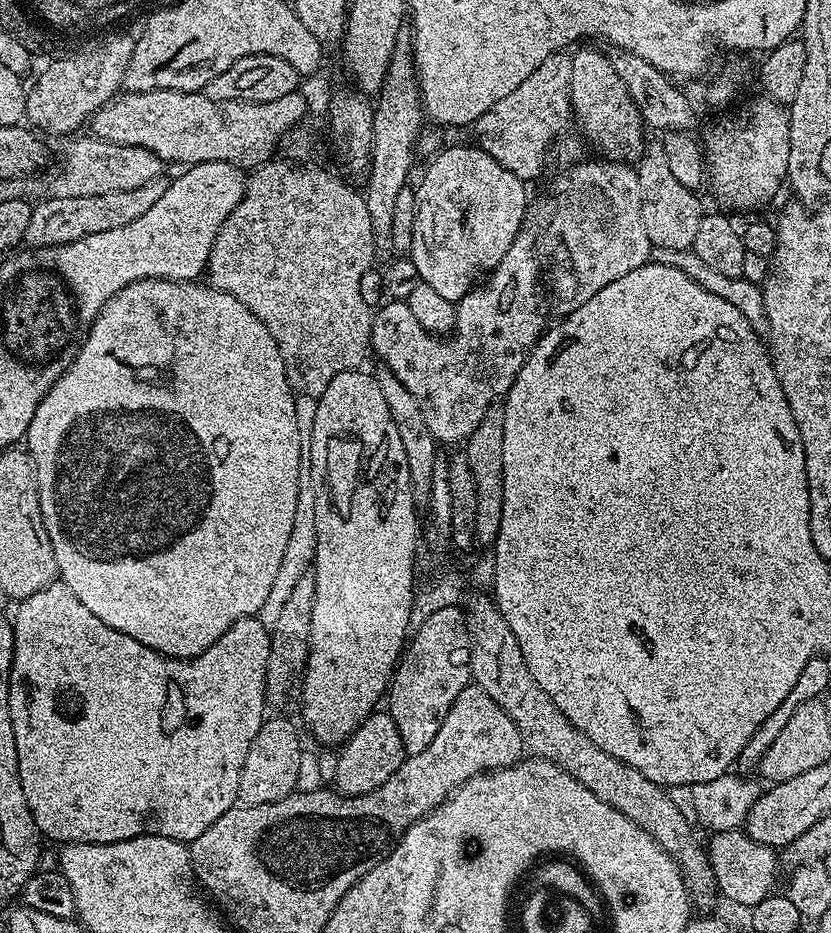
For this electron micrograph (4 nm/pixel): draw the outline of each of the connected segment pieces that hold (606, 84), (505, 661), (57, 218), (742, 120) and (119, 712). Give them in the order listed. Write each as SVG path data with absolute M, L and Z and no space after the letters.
M579 48L571 53L570 66L570 98L574 120L576 116L585 138L597 144L609 161L636 162L643 154L646 143L646 125L640 119L640 111L622 78L618 78L611 59L596 48Z
M491 599L480 600L472 609L467 609L466 619L472 680L479 688L486 690L486 694L490 694L490 698L494 698L494 702L506 710L506 714L510 714L510 722L518 726L518 734L525 749L533 757L554 762L554 766L582 782L590 794L602 798L602 802L614 806L639 828L651 834L654 842L658 842L658 846L662 846L662 850L666 850L666 854L670 854L670 858L674 858L680 867L693 905L697 909L710 907L712 899L718 896L712 859L702 840L700 844L696 837L697 829L686 812L684 817L683 810L664 793L667 791L661 785L650 782L642 770L634 770L634 766L594 746L594 742L590 742L590 738L586 738L586 734L575 728L570 718L566 718L566 714L554 706L546 690L534 682L534 674L530 674L522 658L514 630L510 630L506 618Z
M161 178L154 182L146 182L146 186L138 186L138 190L122 190L97 196L79 196L78 198L41 199L32 204L30 226L26 230L24 244L29 249L56 248L59 244L69 244L75 240L85 240L90 234L98 234L102 230L114 230L142 218L162 194L166 194L169 181Z
M767 98L759 99L750 101L745 108L737 107L731 114L721 115L724 117L702 136L710 184L712 180L717 194L726 203L738 208L752 208L755 204L766 203L780 187L785 187L788 178L788 113L783 104Z
M62 582L47 584L38 594L19 601L14 615L14 662L10 674L10 718L14 722L14 742L18 742L18 770L30 814L36 828L45 837L65 844L113 844L135 836L165 836L171 840L197 840L222 814L237 803L238 782L246 750L254 742L260 723L266 718L262 681L266 678L266 658L270 658L269 629L256 616L247 616L234 626L212 648L187 660L162 656L142 646L134 638L100 623Z

